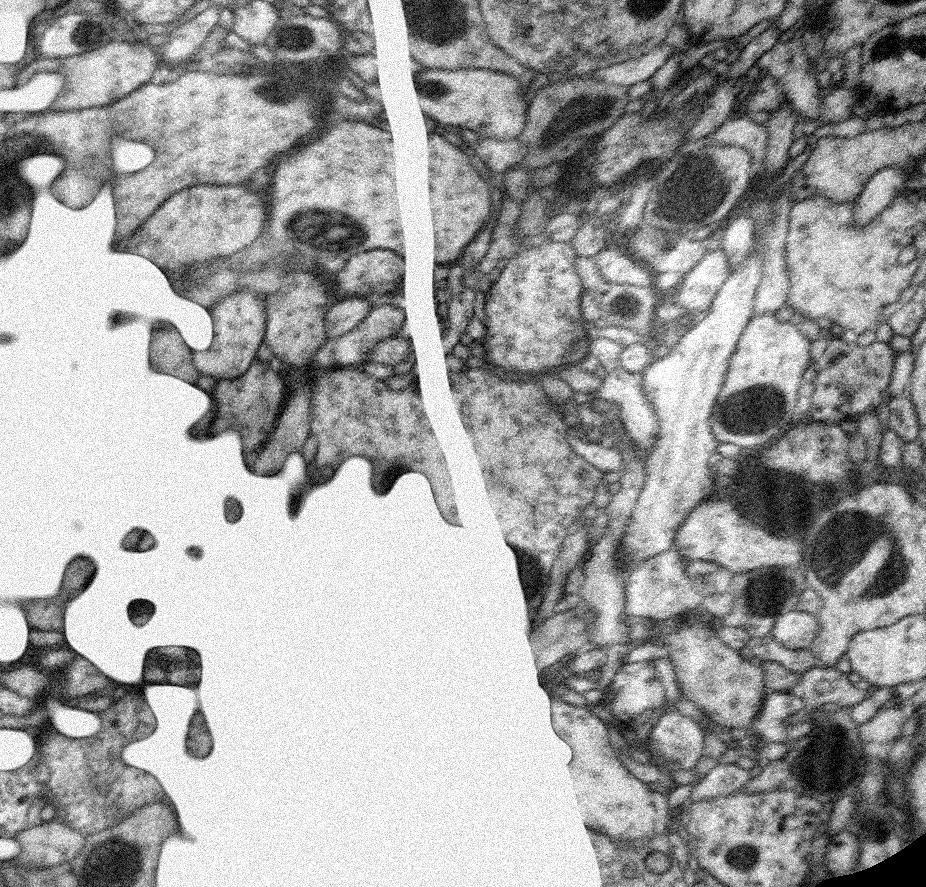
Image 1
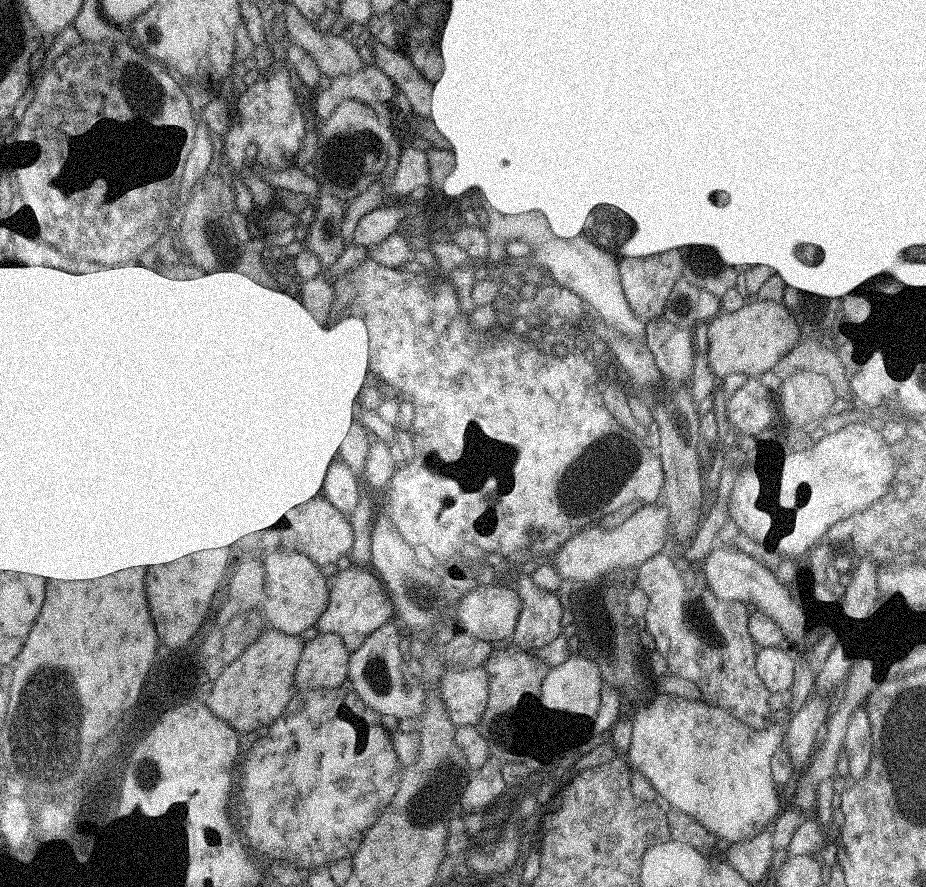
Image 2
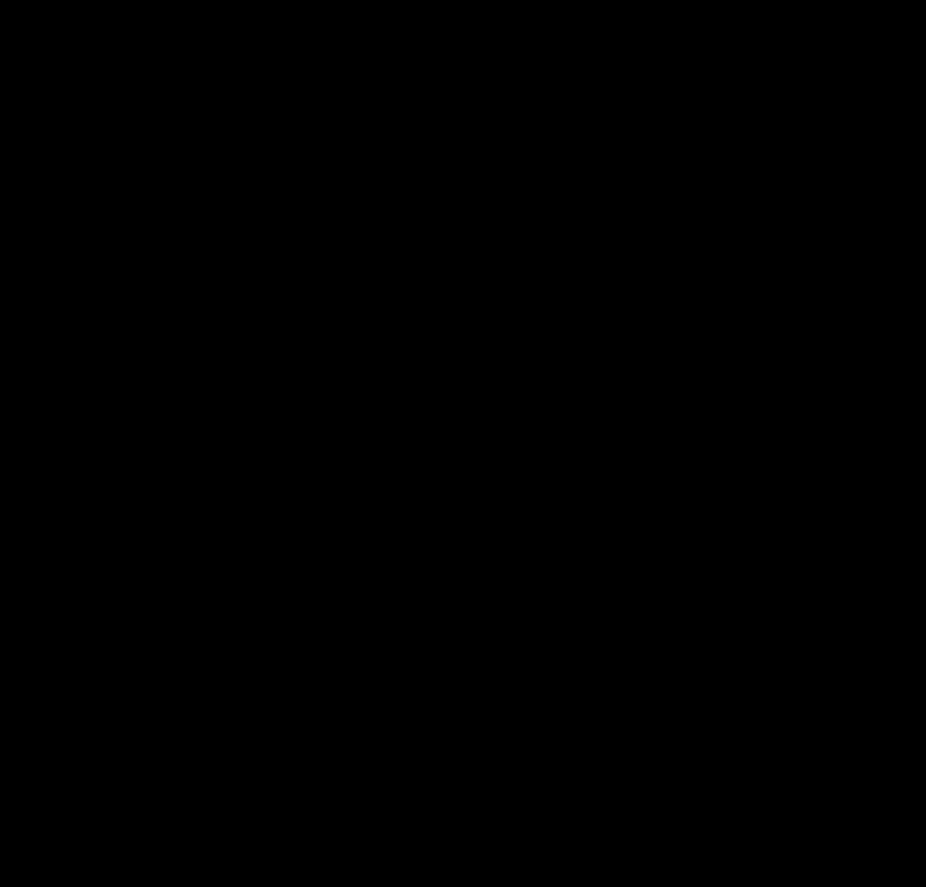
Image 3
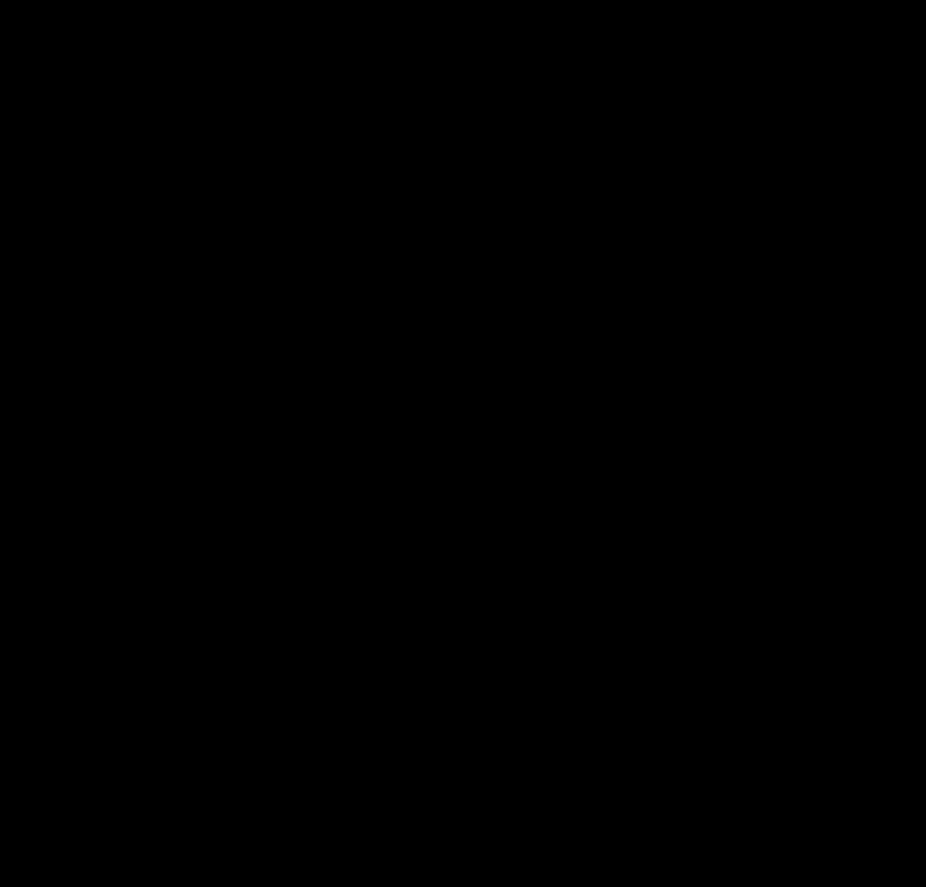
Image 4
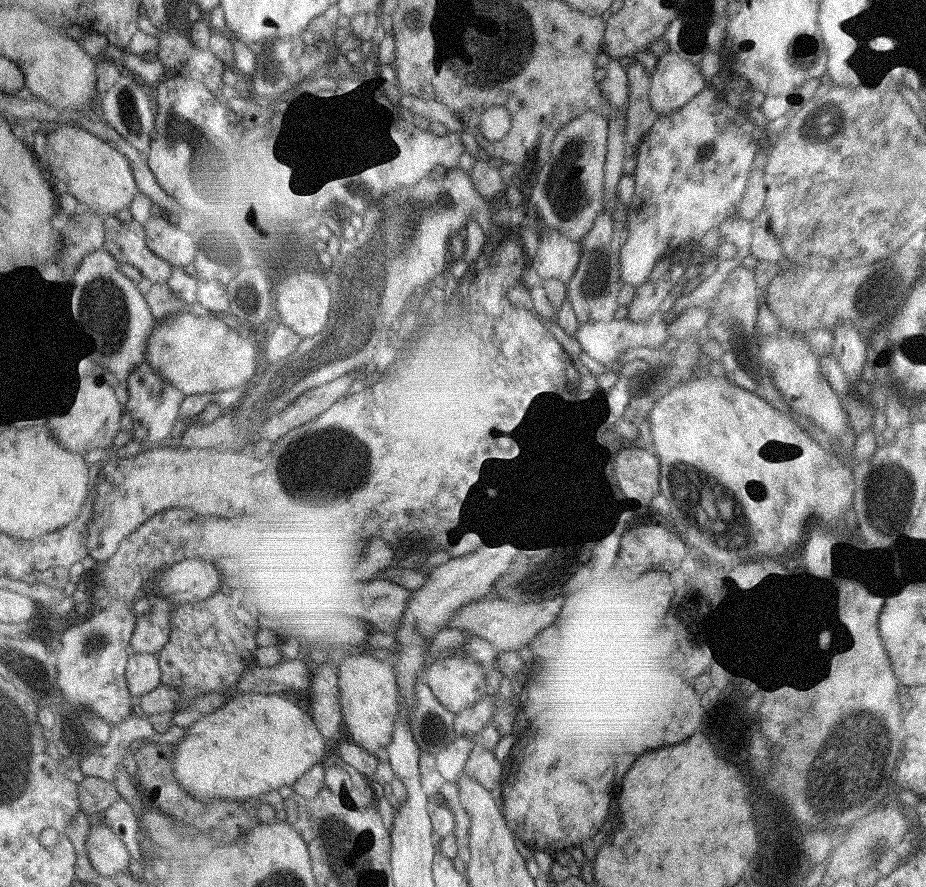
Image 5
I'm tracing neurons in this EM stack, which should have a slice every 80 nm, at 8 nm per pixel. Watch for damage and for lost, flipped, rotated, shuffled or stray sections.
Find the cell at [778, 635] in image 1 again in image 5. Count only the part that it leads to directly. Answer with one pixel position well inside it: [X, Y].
[162, 236]

